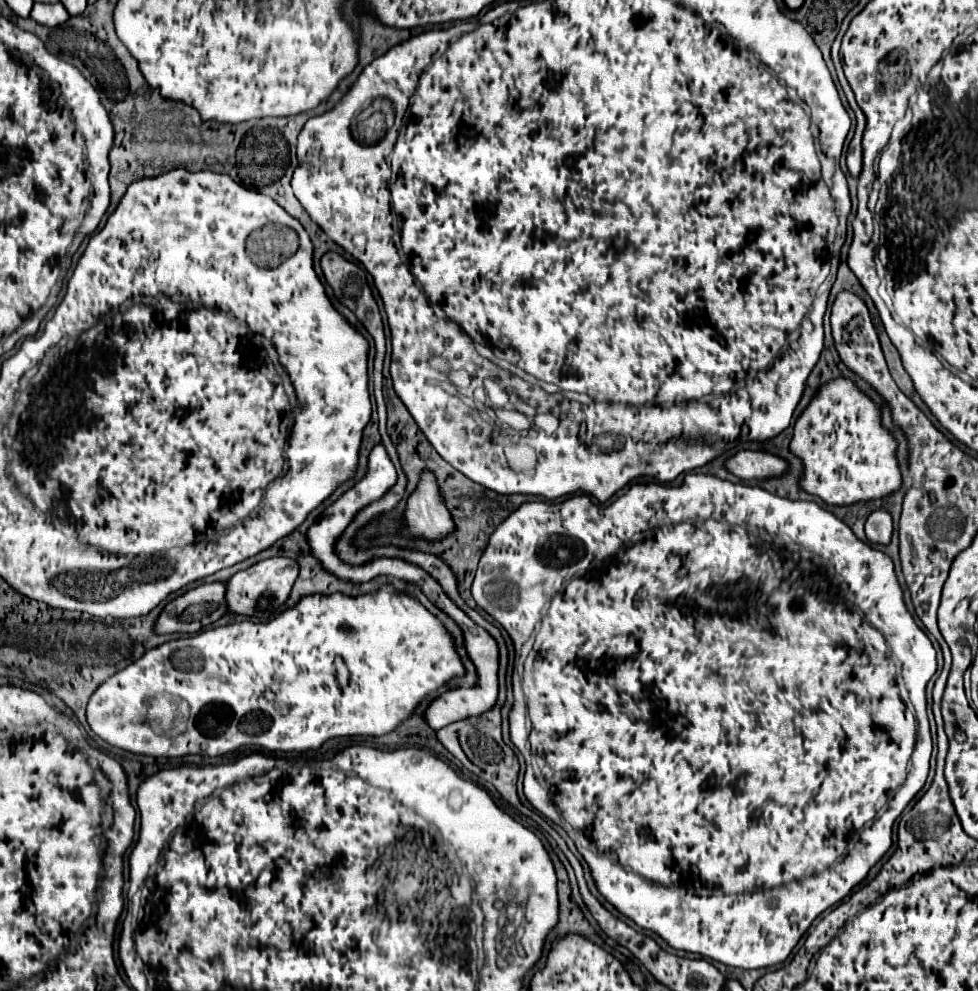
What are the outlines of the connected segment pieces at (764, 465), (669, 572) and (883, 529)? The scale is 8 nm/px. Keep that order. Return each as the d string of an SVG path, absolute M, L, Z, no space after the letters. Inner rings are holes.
M740 450L734 456L730 456L724 462L726 470L738 476L740 480L758 480L758 478L770 478L780 476L786 472L788 464L768 452L752 452L752 450Z
M688 473L684 484L680 484L680 486L634 484L634 486L630 486L630 490L624 496L620 496L618 500L614 500L608 506L594 504L586 494L570 496L568 500L564 500L560 504L548 504L548 502L538 502L538 500L524 502L488 538L488 546L482 552L482 558L480 558L480 564L476 570L476 578L472 582L472 596L476 600L476 604L486 614L490 614L496 622L500 622L504 626L504 630L510 634L510 638L514 642L516 652L520 652L524 642L528 642L530 634L534 632L536 622L542 620L540 630L534 640L534 646L532 646L532 652L524 660L524 672L522 672L522 680L520 680L522 688L514 688L514 692L518 692L518 694L514 694L516 706L512 706L510 716L508 716L512 742L522 746L520 752L526 758L526 766L528 766L526 776L524 776L524 794L526 794L528 802L536 810L540 810L550 822L566 830L570 838L572 838L572 834L574 836L578 834L572 840L574 840L578 852L584 856L586 864L590 866L590 872L592 872L598 892L620 914L624 914L626 918L636 922L636 926L656 932L674 950L700 954L704 958L722 962L726 966L742 968L742 970L758 970L758 968L782 964L790 956L792 948L798 944L802 934L808 930L812 920L818 914L822 914L824 910L828 910L830 906L838 904L842 898L846 898L850 894L850 890L868 876L870 868L888 852L888 848L892 846L892 824L896 822L896 818L902 814L902 810L908 806L908 802L918 794L918 790L926 782L928 768L930 768L928 762L930 762L933 750L929 725L926 724L926 686L928 680L936 672L936 650L934 650L930 638L924 634L924 630L914 622L914 618L906 610L906 604L902 598L902 588L898 584L892 560L886 554L882 554L880 550L860 542L842 520L838 520L832 512L820 508L814 501L794 501L770 494L757 485L748 486L743 482L734 483L720 480L720 478L708 476L708 474ZM772 550L776 550L778 560L782 560L782 562L772 562ZM506 586L512 586L516 590L516 600L506 598L506 594L508 594Z
M872 512L866 520L866 538L872 544L890 544L892 538L892 516L888 512Z

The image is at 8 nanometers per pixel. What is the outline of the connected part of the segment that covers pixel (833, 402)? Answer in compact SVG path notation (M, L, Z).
M834 378L818 388L806 410L798 416L794 424L794 436L790 440L790 452L802 460L802 476L798 480L800 488L808 494L822 498L832 506L850 506L856 502L882 500L902 486L900 466L896 458L898 442L888 428L882 426L880 406L866 396L850 378Z

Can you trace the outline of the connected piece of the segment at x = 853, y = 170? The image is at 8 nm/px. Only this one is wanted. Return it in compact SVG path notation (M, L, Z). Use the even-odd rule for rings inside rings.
M860 112L856 114L856 122L858 122L858 126L856 126L854 138L848 146L848 152L846 152L846 164L848 164L848 172L852 178L858 178L858 174L862 170L862 146L860 146L860 142L862 142L862 132L864 132L866 122L864 122L864 116Z

